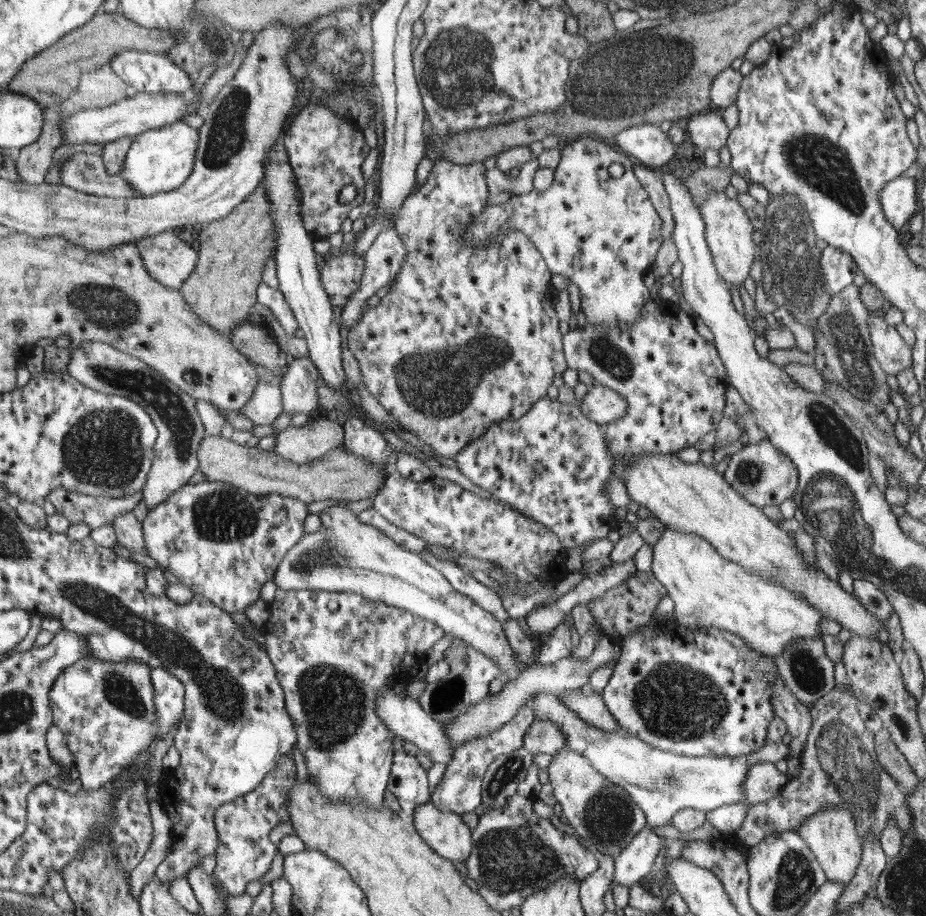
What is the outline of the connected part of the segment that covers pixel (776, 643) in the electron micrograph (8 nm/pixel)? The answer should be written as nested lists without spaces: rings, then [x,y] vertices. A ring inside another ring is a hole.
[[[664,525],[658,542],[652,548],[654,555],[651,572],[674,601],[671,620],[677,625],[692,630],[716,628],[730,632],[746,642],[752,650],[773,659],[797,641],[810,641],[823,636],[820,621],[825,617],[821,610],[807,602],[803,594],[797,594],[768,576],[748,572],[742,566],[724,559],[702,536],[690,532],[676,532]]]

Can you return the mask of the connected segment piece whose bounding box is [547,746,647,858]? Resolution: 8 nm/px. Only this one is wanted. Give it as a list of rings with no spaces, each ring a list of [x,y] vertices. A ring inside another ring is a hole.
[[[562,747],[547,767],[558,804],[578,835],[596,846],[598,854],[616,858],[647,826],[647,817],[624,787],[600,774],[586,757]]]

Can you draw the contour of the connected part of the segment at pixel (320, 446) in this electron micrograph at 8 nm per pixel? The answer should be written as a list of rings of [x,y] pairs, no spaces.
[[[338,416],[326,420],[310,420],[300,427],[290,424],[275,437],[276,444],[272,451],[301,465],[316,461],[346,443],[346,431]]]

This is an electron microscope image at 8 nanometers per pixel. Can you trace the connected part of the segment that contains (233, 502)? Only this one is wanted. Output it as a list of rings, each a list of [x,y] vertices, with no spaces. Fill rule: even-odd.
[[[205,480],[180,487],[168,500],[148,510],[147,517],[141,522],[144,547],[159,567],[168,567],[182,585],[190,587],[194,595],[204,596],[228,613],[244,614],[250,604],[261,599],[262,586],[273,581],[276,568],[295,548],[294,544],[303,538],[302,524],[308,514],[304,500],[290,502],[278,493],[254,495],[226,482]]]

